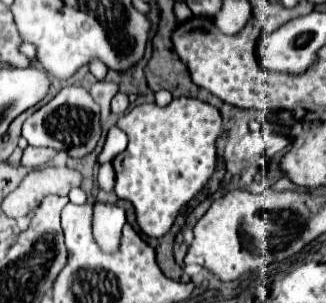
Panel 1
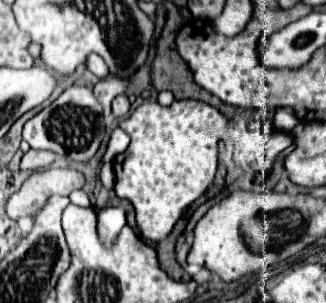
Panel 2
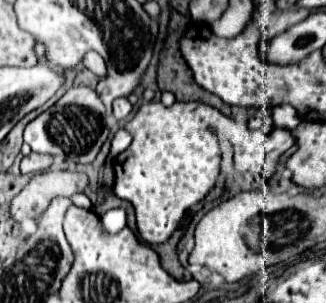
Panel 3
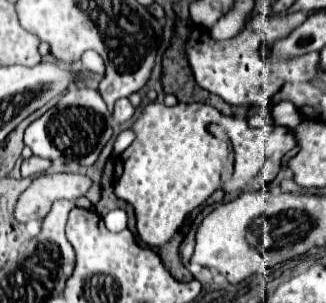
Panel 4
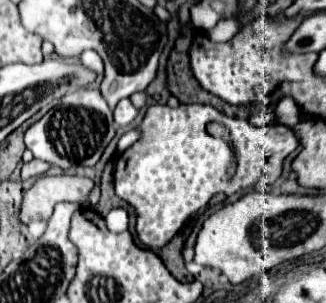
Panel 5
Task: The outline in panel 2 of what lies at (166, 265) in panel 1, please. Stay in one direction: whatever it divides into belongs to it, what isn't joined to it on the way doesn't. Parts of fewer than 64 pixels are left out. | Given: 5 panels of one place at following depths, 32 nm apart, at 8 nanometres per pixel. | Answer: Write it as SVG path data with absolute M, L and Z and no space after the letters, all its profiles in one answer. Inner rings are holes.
M180 220L180 222L176 224L174 232L170 232L170 234L164 238L164 242L152 244L152 246L156 248L156 252L158 252L160 268L162 268L170 278L174 278L174 280L182 280L182 276L184 276L182 266L180 266L180 264L176 262L176 258L174 258L174 244L176 244L176 238L178 238L178 234L182 232L182 228L184 228L184 224L182 224L182 220Z

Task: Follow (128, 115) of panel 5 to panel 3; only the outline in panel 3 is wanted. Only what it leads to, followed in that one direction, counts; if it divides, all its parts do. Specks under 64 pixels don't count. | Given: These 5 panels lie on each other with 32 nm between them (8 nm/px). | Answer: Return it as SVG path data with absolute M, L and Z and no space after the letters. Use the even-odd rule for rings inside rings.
M116 98L112 106L114 106L114 116L116 116L116 120L126 120L128 114L132 112L132 104L128 102L128 98Z

